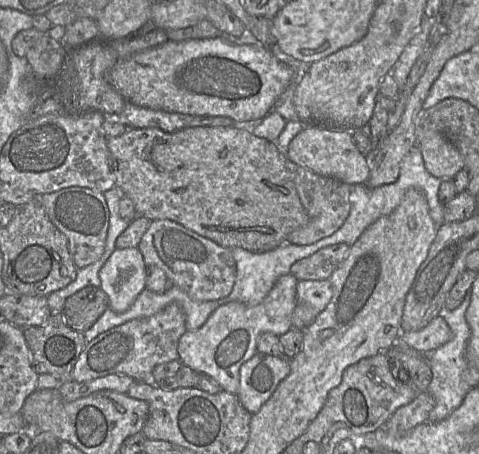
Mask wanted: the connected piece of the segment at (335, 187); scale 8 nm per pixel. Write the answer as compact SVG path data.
M286 158L286 166L292 173L300 201L309 216L308 223L292 232L286 243L310 245L331 236L350 214L350 185L336 178L316 174Z

